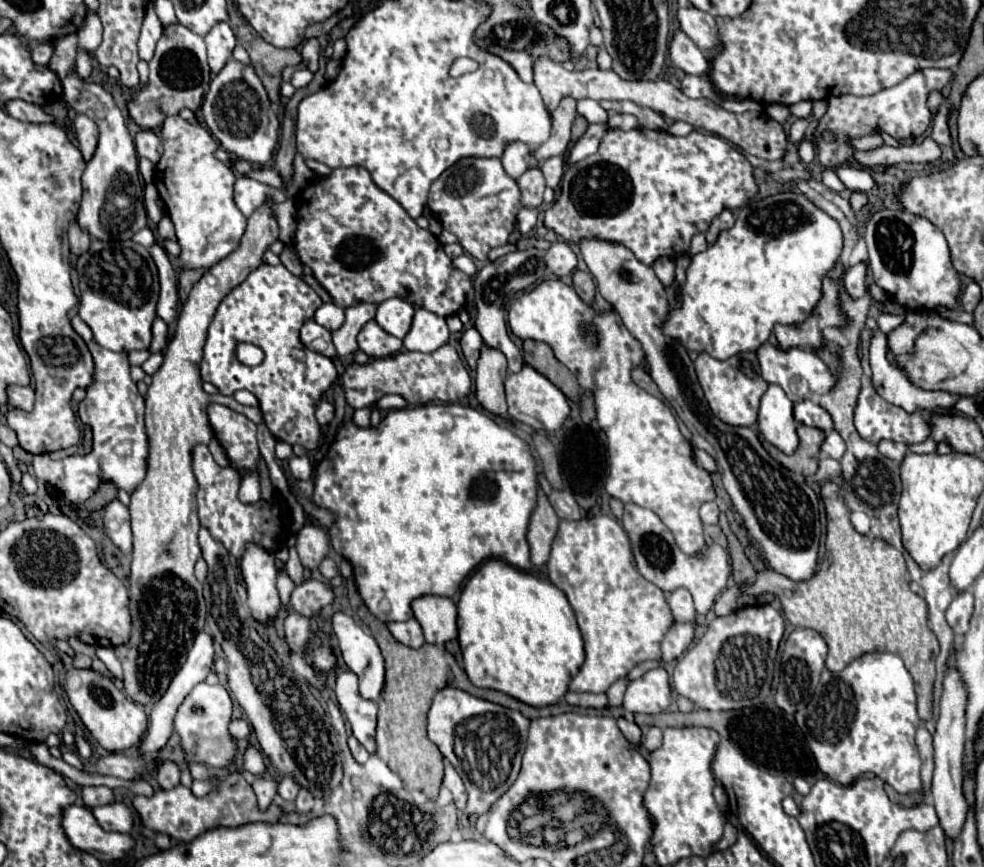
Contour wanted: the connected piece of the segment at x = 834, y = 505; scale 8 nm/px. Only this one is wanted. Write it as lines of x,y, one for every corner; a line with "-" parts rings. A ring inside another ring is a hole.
829,481
821,487
821,499
825,503
829,527
827,527
827,553
825,553
825,559
818,566
817,573
811,579
797,581
797,583
783,577
783,575
773,573
769,584
768,573
775,571
765,569
757,573
755,583
751,583
751,585
737,585
735,583
727,591
723,591
719,595
719,599
715,601
713,611
715,611
715,615
731,615
737,609
737,599
741,595
761,595
767,592
777,595
781,601
783,613
791,625
813,629
825,639
825,643
829,647
827,669
833,673
847,667
859,655
865,655
871,651
887,651
887,653
899,655
903,659
907,671
911,673
911,677
917,681
915,691
917,691
919,717
923,721
929,721
933,715
931,705
933,705
935,661
933,661
933,647
931,647
931,629
927,627
927,603
909,589
909,577
907,577
907,567
905,567
903,555
895,547
891,547
887,541
869,539
869,537
865,537
853,529
853,525
849,521
849,509
843,503
841,491
835,483
-
841,567
843,567
843,587
839,581
839,569

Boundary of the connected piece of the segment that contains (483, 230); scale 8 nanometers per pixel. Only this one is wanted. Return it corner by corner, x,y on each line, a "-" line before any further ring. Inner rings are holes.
477,157
461,159
453,167
443,171
429,189
427,205
433,211
435,219
443,225
443,229
451,231
461,247
481,261
487,259
487,253
491,249
507,243
521,209
517,181
503,171
501,161

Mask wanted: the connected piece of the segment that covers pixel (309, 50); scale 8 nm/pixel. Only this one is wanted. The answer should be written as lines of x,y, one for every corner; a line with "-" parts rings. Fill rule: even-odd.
307,39
307,41
303,41
303,45
301,45
301,57
303,57
303,63
307,65
307,69
311,71
311,73
315,73
317,71
317,61
319,61
319,51
321,51
321,47
319,47
319,41
317,39

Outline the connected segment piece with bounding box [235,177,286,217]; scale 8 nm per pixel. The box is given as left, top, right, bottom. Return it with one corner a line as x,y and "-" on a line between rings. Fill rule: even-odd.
239,177
235,181
235,203
237,203
239,211
245,217
249,217
267,199
273,199
275,203
281,203
286,200
286,197
279,189
273,189
269,185
263,185
263,183
255,181
255,179

